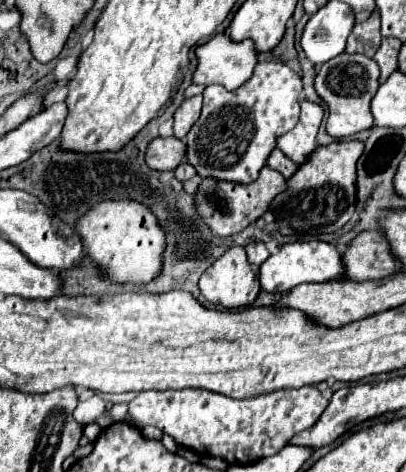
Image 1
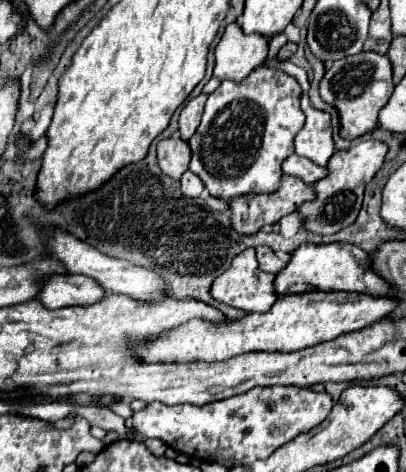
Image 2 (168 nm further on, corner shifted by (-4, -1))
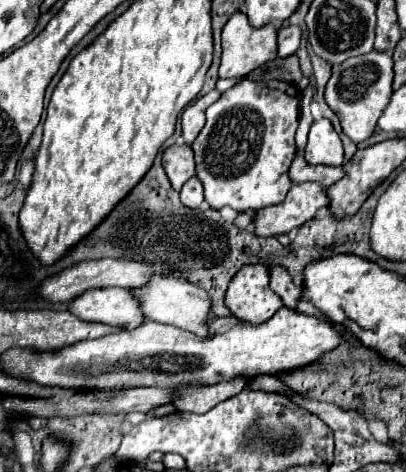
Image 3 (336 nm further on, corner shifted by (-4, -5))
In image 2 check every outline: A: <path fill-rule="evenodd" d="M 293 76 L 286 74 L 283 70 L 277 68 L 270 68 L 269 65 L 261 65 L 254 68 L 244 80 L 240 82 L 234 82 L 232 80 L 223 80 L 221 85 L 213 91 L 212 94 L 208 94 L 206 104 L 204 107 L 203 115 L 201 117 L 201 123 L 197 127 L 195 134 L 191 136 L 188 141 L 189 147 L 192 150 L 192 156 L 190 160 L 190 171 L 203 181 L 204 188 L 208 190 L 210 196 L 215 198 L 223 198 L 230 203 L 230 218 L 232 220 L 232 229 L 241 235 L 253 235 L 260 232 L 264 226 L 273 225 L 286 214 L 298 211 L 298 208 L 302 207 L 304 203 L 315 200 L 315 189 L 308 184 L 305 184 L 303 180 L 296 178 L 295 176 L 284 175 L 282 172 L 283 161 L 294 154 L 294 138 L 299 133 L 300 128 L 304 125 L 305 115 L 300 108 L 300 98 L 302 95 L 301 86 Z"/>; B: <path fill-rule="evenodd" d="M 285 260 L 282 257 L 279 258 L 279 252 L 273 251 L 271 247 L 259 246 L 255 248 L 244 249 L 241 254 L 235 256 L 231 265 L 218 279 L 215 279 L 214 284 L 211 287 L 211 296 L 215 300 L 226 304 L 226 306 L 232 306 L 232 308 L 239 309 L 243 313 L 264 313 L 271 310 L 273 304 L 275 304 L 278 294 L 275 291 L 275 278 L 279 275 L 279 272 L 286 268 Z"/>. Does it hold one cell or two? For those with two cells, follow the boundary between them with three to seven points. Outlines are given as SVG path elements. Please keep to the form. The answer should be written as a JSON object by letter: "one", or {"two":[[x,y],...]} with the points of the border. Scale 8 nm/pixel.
{"A":{"two":[[284,175],[280,179],[280,185],[275,191],[241,195],[229,202]]},"B":{"two":[[256,249],[255,257],[258,266],[264,271],[275,275]]}}

